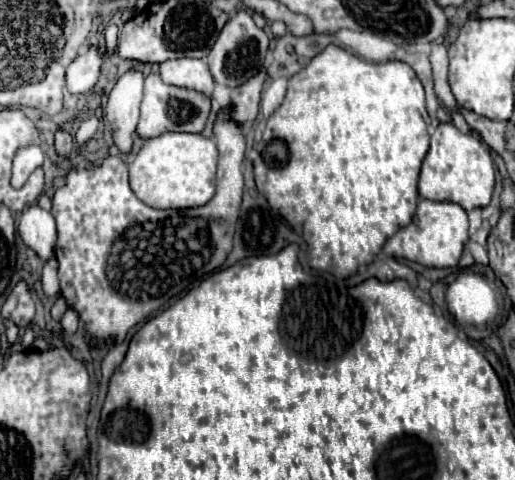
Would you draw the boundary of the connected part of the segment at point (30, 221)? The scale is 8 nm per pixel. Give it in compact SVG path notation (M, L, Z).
M37 204L25 208L19 218L17 232L21 240L29 248L33 248L41 260L47 262L53 258L57 230L55 230L55 218L51 216L51 212L41 210Z

